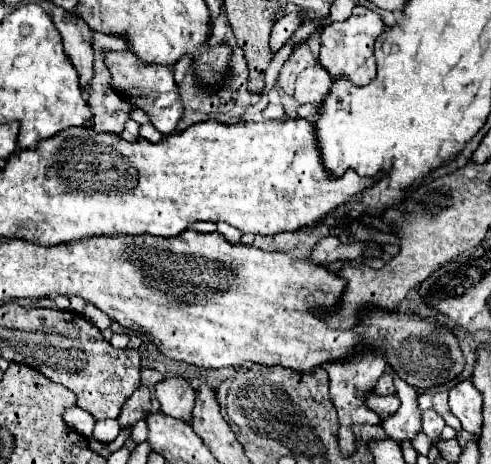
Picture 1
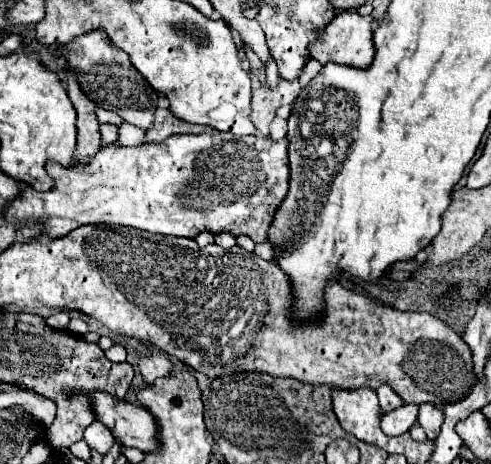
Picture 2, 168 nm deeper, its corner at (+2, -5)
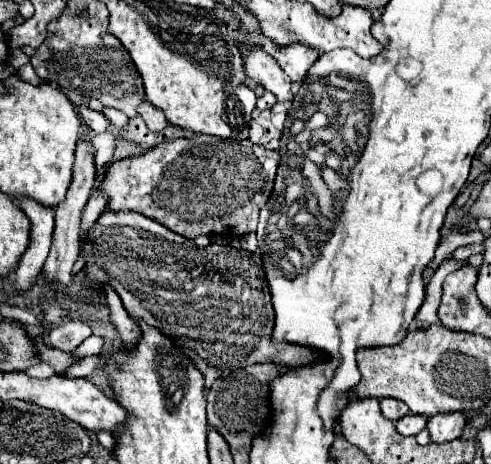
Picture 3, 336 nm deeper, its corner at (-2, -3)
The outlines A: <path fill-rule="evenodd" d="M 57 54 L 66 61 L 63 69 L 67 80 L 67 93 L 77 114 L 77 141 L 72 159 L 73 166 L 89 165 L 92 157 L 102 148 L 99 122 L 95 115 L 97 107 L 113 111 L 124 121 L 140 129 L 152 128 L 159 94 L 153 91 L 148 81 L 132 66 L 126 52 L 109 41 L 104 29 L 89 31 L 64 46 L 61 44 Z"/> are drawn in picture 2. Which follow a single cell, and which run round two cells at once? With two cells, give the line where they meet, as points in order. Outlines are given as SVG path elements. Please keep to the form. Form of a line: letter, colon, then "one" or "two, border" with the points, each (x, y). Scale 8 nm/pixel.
A: two, border (65, 71), (70, 69), (75, 74), (80, 89), (97, 106)

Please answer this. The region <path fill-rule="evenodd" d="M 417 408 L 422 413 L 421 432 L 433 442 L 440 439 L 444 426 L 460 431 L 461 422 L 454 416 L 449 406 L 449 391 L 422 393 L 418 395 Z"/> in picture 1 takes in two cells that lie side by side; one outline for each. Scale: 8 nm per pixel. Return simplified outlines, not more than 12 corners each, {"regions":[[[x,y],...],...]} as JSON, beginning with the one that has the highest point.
{"regions":[[[449,391],[418,395],[420,413],[434,410],[447,426],[460,431],[461,422],[449,406]],[[434,410],[422,413],[421,432],[433,442],[440,439],[442,416]]]}

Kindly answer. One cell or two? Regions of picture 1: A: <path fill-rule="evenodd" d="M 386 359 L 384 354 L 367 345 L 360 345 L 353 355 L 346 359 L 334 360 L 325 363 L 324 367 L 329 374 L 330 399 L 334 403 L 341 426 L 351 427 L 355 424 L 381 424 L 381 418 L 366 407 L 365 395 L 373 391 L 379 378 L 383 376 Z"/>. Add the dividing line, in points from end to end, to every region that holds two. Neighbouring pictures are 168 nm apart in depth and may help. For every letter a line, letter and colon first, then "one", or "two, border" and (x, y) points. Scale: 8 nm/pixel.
A: one

